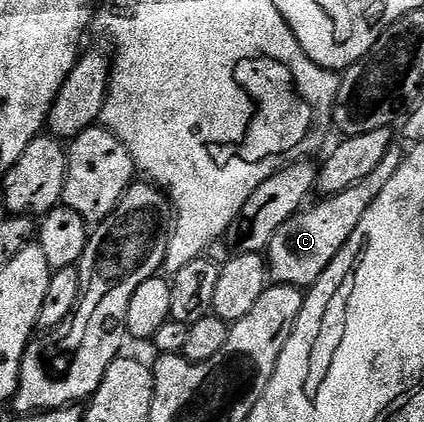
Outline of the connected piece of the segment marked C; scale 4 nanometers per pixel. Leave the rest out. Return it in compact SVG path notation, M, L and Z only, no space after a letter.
M393 145L385 153L381 165L377 165L377 169L369 173L369 177L365 177L359 183L354 183L341 193L320 198L318 200L320 203L316 207L304 206L296 215L289 217L289 221L285 221L285 225L281 225L277 233L273 233L265 252L270 278L276 284L285 287L300 289L312 287L321 277L321 273L325 273L333 257L341 253L345 241L349 241L353 229L357 229L369 205L373 205L381 189L385 189L389 177L397 173L397 169L403 164L403 156L404 152L398 151L398 146Z

